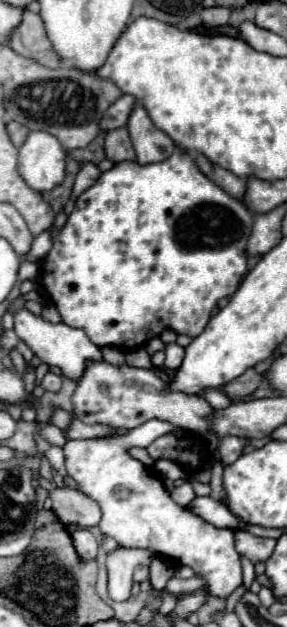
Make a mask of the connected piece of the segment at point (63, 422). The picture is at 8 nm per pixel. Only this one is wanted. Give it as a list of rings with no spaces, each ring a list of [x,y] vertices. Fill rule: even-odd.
[[[53,409],[53,413],[51,413],[51,423],[53,425],[59,425],[65,431],[69,427],[69,421],[71,421],[71,413],[61,411],[61,409]]]

